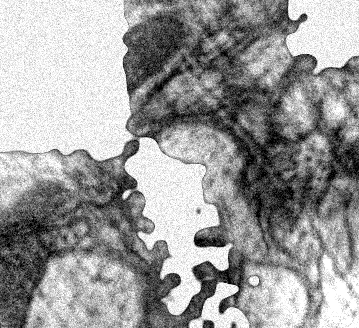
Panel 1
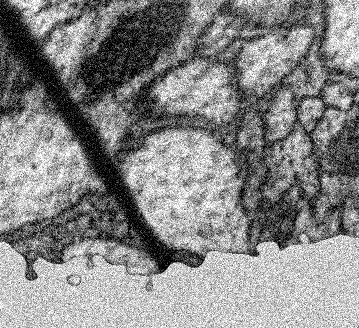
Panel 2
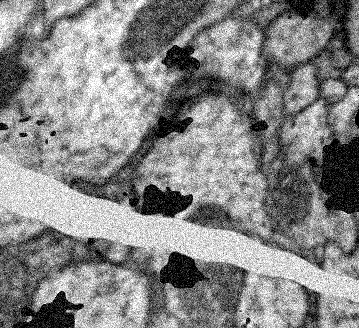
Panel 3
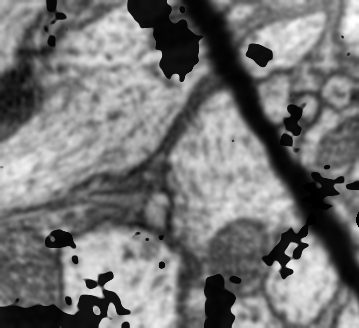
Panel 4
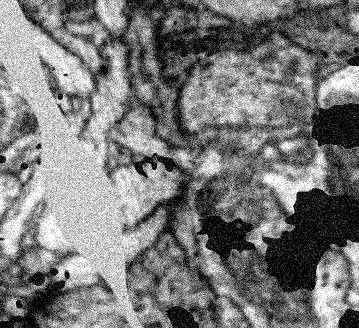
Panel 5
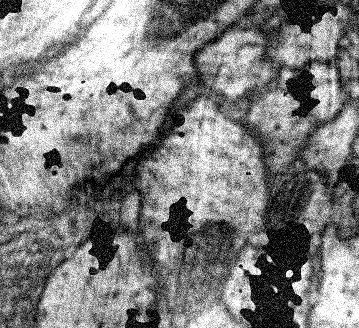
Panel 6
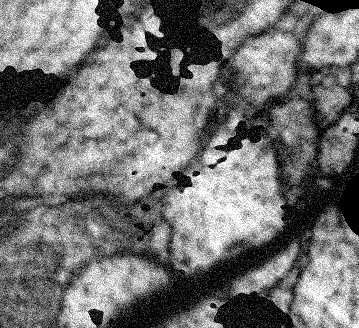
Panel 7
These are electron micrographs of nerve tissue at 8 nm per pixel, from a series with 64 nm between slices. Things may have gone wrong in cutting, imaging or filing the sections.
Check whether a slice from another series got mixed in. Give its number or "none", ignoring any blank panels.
5

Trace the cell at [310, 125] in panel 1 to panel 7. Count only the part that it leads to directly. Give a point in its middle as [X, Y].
[332, 89]

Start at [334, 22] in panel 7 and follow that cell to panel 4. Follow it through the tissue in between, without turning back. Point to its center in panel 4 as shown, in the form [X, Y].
[277, 47]

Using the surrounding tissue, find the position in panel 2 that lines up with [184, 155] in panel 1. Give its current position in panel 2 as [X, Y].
[165, 171]

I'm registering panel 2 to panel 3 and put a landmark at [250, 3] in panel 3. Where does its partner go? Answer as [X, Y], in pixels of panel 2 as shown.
[224, 33]

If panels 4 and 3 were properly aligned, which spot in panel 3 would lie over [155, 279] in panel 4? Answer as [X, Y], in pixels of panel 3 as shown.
[126, 304]

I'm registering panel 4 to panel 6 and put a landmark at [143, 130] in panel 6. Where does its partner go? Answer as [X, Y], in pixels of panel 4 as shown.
[180, 106]

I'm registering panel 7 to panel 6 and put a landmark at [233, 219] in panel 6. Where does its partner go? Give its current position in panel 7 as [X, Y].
[250, 241]

